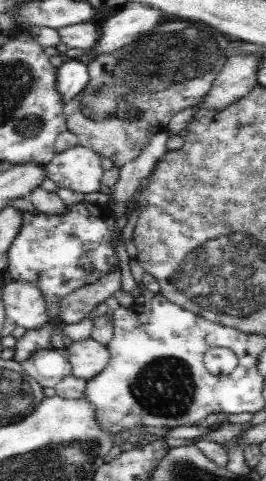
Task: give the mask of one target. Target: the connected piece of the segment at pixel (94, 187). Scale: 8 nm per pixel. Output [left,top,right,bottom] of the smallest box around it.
[44,144,104,195]

